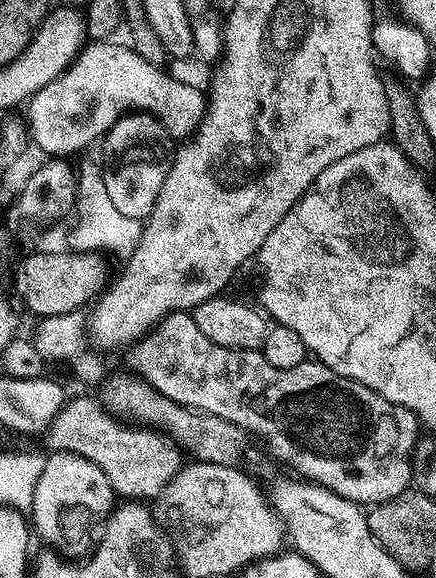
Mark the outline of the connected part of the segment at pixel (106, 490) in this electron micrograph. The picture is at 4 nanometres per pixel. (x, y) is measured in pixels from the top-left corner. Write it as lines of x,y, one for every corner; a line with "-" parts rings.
54,452
45,457
43,473
34,487
34,500
29,511
34,514
33,531
37,535
39,532
59,557
74,558
70,556
82,556
91,551
90,539
94,531
109,521
115,507
114,487
100,466
71,452

